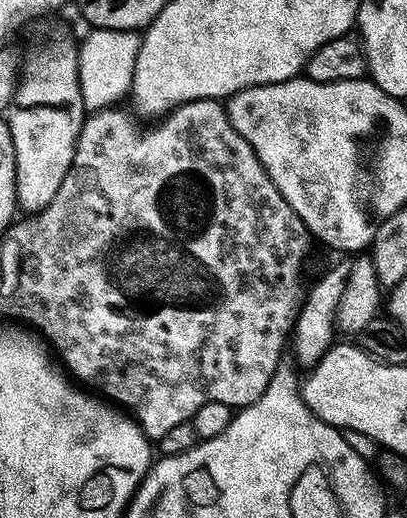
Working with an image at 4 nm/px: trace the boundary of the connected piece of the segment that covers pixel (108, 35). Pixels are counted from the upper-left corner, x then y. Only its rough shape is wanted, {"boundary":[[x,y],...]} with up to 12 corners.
{"boundary":[[92,29],[79,42],[85,110],[129,96],[141,34]]}

